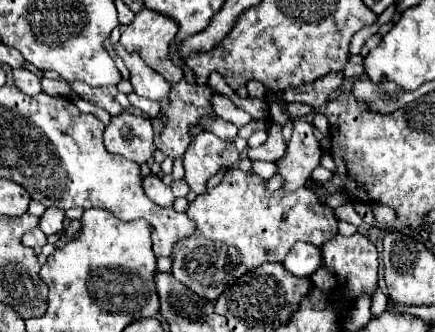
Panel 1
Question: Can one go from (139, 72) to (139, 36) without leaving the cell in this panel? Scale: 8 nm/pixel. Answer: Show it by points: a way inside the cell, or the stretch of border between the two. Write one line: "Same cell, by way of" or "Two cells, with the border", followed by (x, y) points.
Two cells, with the border (119, 43), (130, 54), (140, 56), (150, 68), (161, 74), (170, 85)

